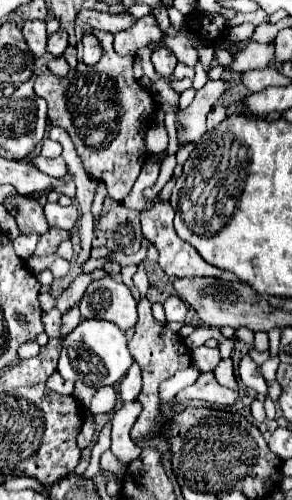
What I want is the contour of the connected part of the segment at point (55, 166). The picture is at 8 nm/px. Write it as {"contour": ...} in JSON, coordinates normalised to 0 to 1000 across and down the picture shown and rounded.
{"contour":[[[113,310],[113,314],[86,314],[86,322],[113,326],[134,342],[147,342],[147,346],[161,346],[161,350],[175,350],[175,354],[195,354],[195,358],[223,354],[223,346],[229,346],[216,314],[154,318],[154,314],[140,314],[140,310]]]}

